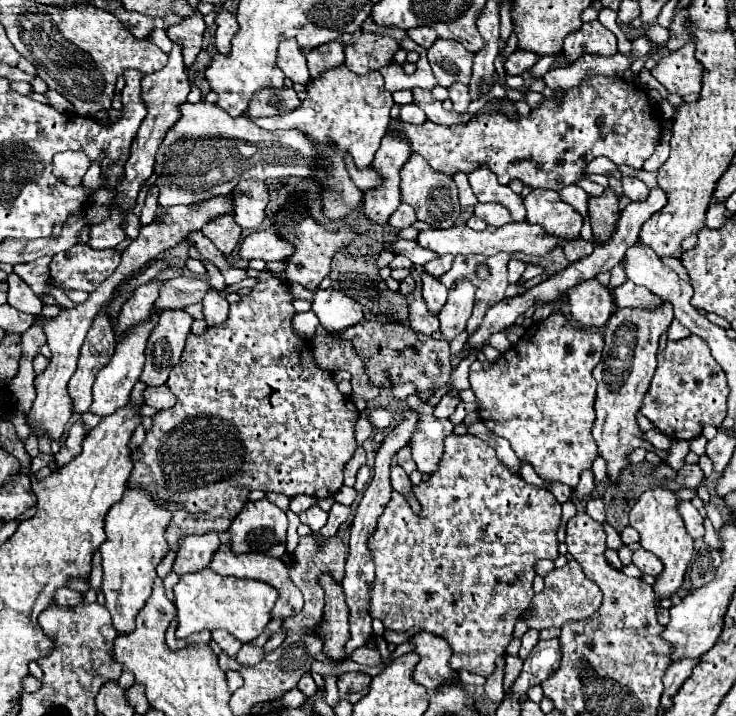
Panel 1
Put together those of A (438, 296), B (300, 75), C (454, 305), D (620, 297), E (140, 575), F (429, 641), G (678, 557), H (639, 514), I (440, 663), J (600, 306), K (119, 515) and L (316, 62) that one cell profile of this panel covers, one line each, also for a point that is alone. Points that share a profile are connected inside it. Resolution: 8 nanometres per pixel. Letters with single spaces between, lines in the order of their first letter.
A
B
C
D
E K
F I
G H
J
L

